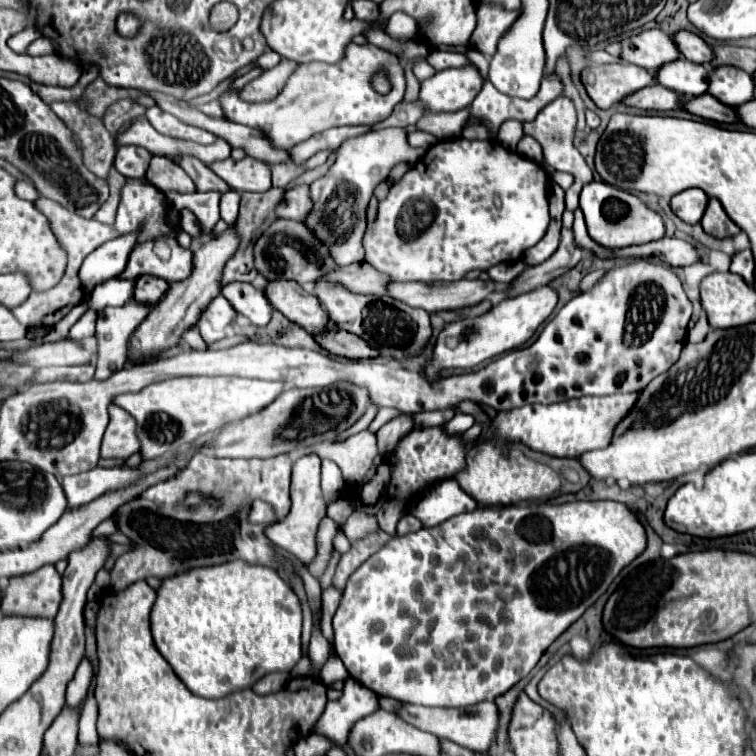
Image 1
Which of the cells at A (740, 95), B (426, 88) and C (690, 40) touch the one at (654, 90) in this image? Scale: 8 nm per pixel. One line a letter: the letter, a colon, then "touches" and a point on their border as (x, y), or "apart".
A: apart
B: apart
C: apart

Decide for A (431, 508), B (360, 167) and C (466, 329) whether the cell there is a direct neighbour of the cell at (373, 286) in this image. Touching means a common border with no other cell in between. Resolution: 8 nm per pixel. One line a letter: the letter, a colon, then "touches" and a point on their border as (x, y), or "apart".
A: apart
B: touches (351, 263)
C: apart

